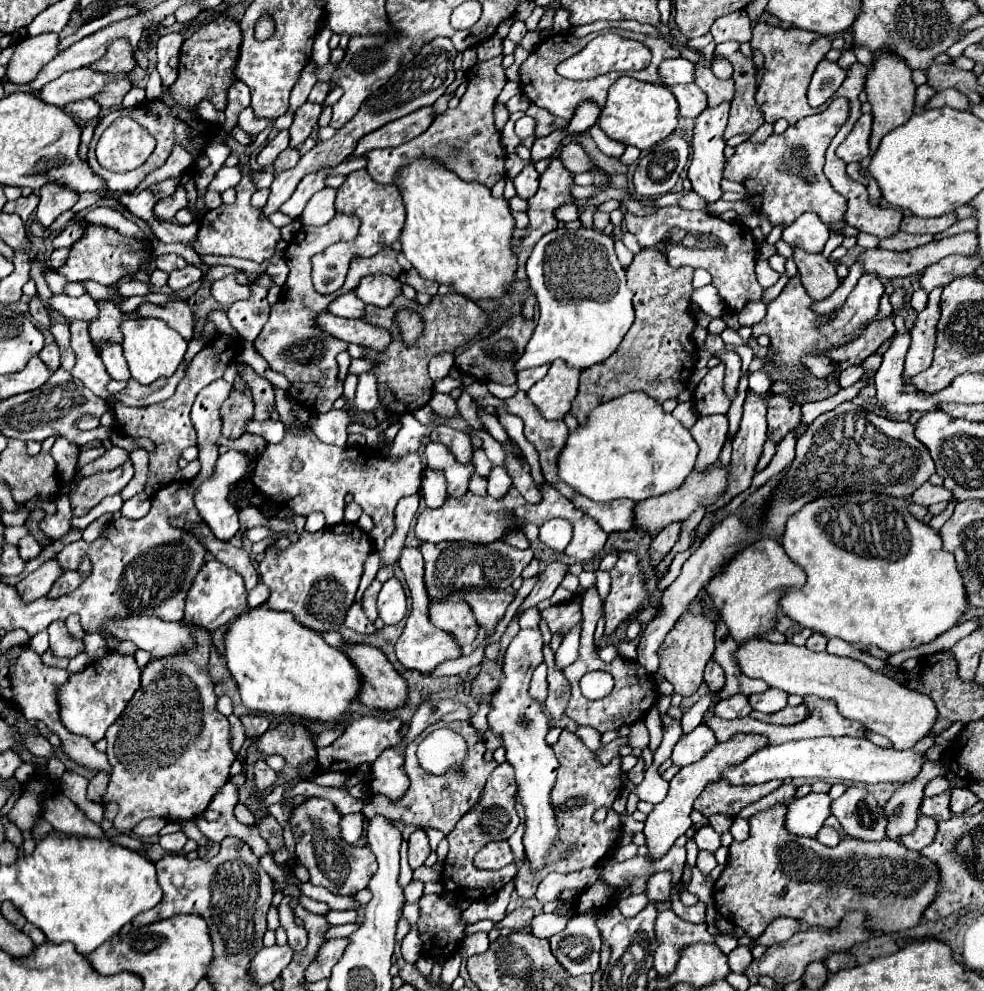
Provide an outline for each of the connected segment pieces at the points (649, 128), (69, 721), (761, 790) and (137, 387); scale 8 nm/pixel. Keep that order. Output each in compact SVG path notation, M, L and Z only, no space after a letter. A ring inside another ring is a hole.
M620 77L608 89L608 101L600 113L598 125L610 139L622 141L624 145L634 145L638 149L650 149L678 127L678 103L672 91L664 85Z
M106 651L106 655L80 673L70 673L70 679L58 687L60 719L64 727L76 735L88 737L92 743L104 737L106 729L120 717L128 701L140 687L140 669L132 655L120 655L118 651Z
M724 781L708 783L704 793L694 803L694 809L700 811L704 817L710 817L714 813L726 813L736 817L742 807L746 807L752 801L758 801L760 797L768 795L776 787L780 787L782 781L768 781L762 785L730 785Z
M182 361L180 367L176 369L176 373L172 377L168 377L168 379L158 379L156 383L150 383L150 385L142 385L142 383L130 381L128 387L124 391L116 393L114 397L120 399L122 403L128 403L128 405L134 405L134 407L166 401L168 397L174 395L180 379L184 379L186 369L188 369L188 363Z

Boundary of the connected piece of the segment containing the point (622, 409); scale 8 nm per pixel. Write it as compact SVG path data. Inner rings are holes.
M634 391L592 409L588 415L588 423L584 427L580 425L576 431L570 433L566 447L558 457L558 467L560 479L564 479L564 483L568 483L574 491L590 497L592 501L604 503L630 497L648 499L652 495L662 495L664 491L674 491L676 487L680 487L680 483L684 483L688 473L694 471L696 455L698 447L690 431L682 427L682 423L670 413L664 413L662 405L656 403L652 397L642 391Z

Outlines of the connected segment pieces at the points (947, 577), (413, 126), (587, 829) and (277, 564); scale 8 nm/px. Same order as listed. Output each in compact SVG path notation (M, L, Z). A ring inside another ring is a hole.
M854 493L854 495L844 495L844 497L822 497L822 499L816 499L808 505L804 505L798 513L794 513L792 517L788 517L786 521L786 531L780 539L784 551L788 553L788 557L798 563L806 575L808 575L808 581L802 589L792 589L792 591L786 591L782 601L780 601L780 607L782 611L796 623L800 623L802 627L808 627L816 633L822 633L824 637L838 637L838 639L844 639L848 643L862 643L862 645L876 645L880 647L882 651L886 653L898 653L902 649L912 649L912 647L920 647L920 645L928 645L932 643L936 637L940 637L942 633L946 633L948 629L952 629L956 625L956 621L962 617L962 613L966 611L968 607L968 597L966 597L966 591L964 591L964 585L962 585L962 577L960 577L960 571L956 567L956 561L954 561L954 555L944 551L944 545L942 545L942 539L940 535L930 529L928 525L924 525L922 521L914 519L908 509L906 509L906 499L896 499L896 497L890 497L890 495L880 495L880 493Z
M422 107L420 111L412 113L412 115L406 115L404 119L396 119L380 129L376 129L374 133L370 135L364 135L352 157L362 157L366 155L368 151L374 151L374 149L386 149L386 147L396 147L396 145L402 145L414 137L418 137L420 133L424 133L430 123L432 123L432 107Z
M568 729L562 731L558 743L552 745L552 749L560 761L558 781L552 789L552 805L556 809L556 817L558 817L558 825L560 825L560 841L556 845L556 853L548 857L544 871L532 873L528 863L522 863L518 867L516 891L524 899L536 895L539 883L550 871L570 873L570 871L580 871L584 867L594 867L600 859L604 859L617 848L618 839L620 839L620 815L612 809L612 803L616 801L616 797L620 795L620 789L622 789L622 785L620 785L620 759L614 757L612 763L602 765L596 759L596 753L590 751L580 741L580 737ZM600 807L608 809L608 817L606 817L606 821L596 823L594 813ZM564 851L570 851L570 855L562 857Z
M338 523L332 527L324 527L322 531L316 531L316 533L304 531L298 537L298 541L292 543L288 549L284 549L280 553L266 551L266 557L258 565L258 573L262 577L262 583L266 583L270 589L270 597L268 597L266 605L274 611L288 609L300 625L306 625L308 629L312 629L316 633L332 631L332 615L346 615L348 607L354 601L358 581L362 575L362 565L364 565L370 551L374 551L372 541L370 541L368 533L362 531L358 525Z

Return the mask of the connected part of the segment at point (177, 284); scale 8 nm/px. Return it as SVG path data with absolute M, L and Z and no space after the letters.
M186 265L184 269L180 271L172 271L170 277L168 277L168 287L174 289L174 291L180 291L196 281L202 279L202 269L196 267L196 265Z

